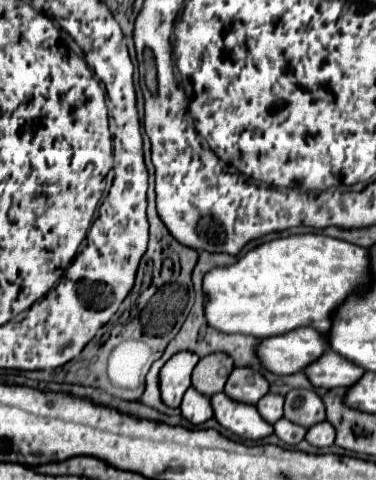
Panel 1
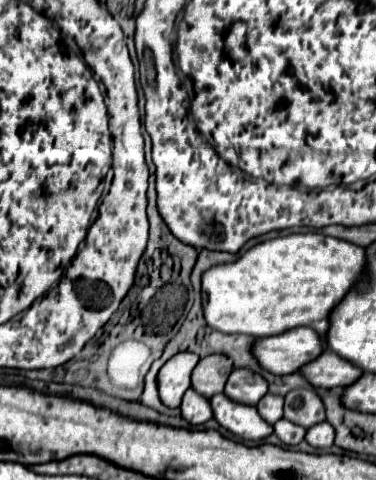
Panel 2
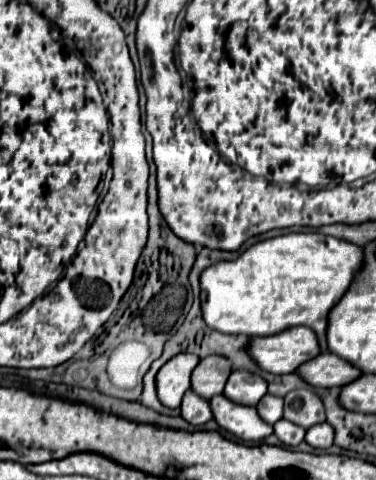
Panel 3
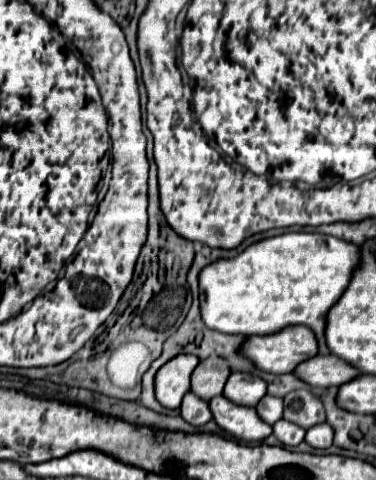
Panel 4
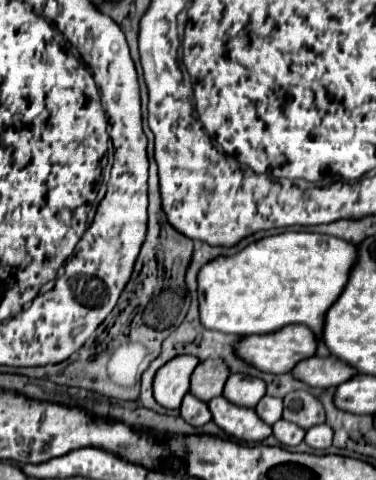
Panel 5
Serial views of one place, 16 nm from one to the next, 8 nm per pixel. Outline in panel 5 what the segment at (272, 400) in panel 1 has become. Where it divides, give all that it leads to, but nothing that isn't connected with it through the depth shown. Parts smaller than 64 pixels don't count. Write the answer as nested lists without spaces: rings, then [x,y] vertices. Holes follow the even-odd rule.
[[[264,396],[258,406],[256,406],[258,416],[266,422],[266,424],[274,424],[282,418],[282,398],[272,398],[272,396]]]

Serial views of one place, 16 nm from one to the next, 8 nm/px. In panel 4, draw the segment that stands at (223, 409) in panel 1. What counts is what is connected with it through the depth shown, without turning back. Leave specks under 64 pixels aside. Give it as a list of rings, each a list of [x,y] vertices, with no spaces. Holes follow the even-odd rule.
[[[214,396],[210,400],[210,410],[222,430],[244,442],[260,442],[272,434],[272,426],[260,420],[256,408],[238,406],[224,396]]]

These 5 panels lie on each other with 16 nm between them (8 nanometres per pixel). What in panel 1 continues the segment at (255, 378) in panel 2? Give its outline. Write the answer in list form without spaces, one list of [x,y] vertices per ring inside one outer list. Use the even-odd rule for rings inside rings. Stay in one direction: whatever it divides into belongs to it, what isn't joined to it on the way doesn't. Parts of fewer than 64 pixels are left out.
[[[234,368],[224,388],[224,392],[232,400],[246,404],[256,404],[264,394],[268,394],[268,390],[270,390],[268,380],[252,368]]]

